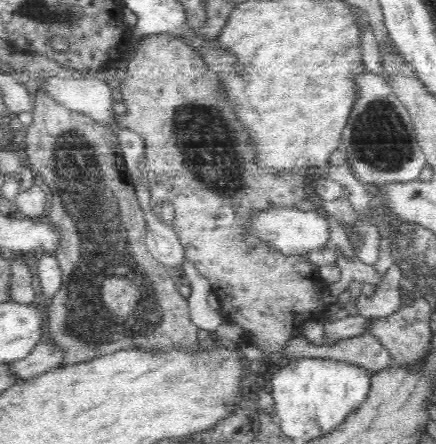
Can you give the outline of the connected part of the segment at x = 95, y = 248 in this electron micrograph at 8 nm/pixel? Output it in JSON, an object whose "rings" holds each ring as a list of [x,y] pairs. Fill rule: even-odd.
{"rings":[[[40,87],[39,90],[29,100],[29,107],[32,108],[33,121],[27,126],[27,134],[24,139],[26,148],[24,151],[26,162],[30,168],[40,174],[43,181],[50,187],[52,191],[52,201],[50,206],[50,222],[54,232],[57,234],[57,248],[54,253],[62,271],[62,285],[59,291],[53,296],[52,304],[46,310],[48,314],[48,326],[46,330],[50,333],[50,344],[53,350],[60,351],[60,361],[57,362],[56,368],[67,367],[76,363],[88,362],[89,360],[112,354],[124,348],[134,348],[134,346],[142,348],[156,348],[156,346],[169,345],[198,345],[197,330],[199,329],[190,318],[188,312],[187,299],[182,297],[177,291],[171,280],[171,276],[166,271],[166,266],[162,265],[152,257],[152,252],[148,251],[148,244],[145,243],[145,236],[148,236],[148,222],[144,215],[144,208],[140,207],[140,200],[137,199],[137,190],[134,186],[129,172],[125,167],[123,161],[123,154],[120,148],[118,136],[116,136],[115,129],[111,126],[114,123],[116,114],[114,113],[114,106],[122,101],[121,90],[119,88],[110,90],[110,118],[108,120],[96,120],[85,112],[78,112],[64,106],[58,102],[45,87]]]}

